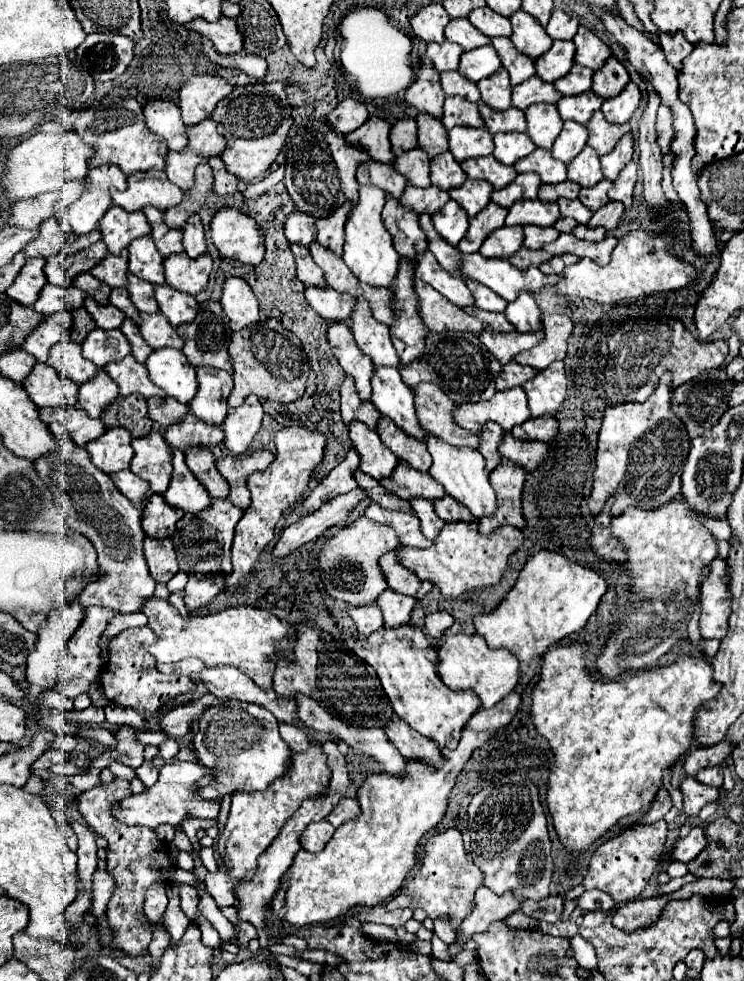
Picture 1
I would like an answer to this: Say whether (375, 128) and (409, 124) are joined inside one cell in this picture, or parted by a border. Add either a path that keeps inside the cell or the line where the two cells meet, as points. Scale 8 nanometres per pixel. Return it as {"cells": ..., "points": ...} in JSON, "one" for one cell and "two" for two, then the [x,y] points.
{"cells":"two","points":[[391,126],[389,140],[391,143],[393,154],[396,157]]}

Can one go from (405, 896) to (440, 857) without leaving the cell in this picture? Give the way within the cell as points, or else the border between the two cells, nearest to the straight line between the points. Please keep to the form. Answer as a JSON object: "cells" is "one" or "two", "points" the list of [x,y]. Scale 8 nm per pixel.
{"cells":"one","points":[[439,878]]}

